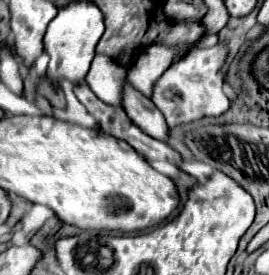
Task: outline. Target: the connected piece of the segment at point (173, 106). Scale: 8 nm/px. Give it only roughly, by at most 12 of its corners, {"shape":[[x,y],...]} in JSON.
{"shape":[[224,44],[194,48],[154,84],[170,128],[230,108]]}

